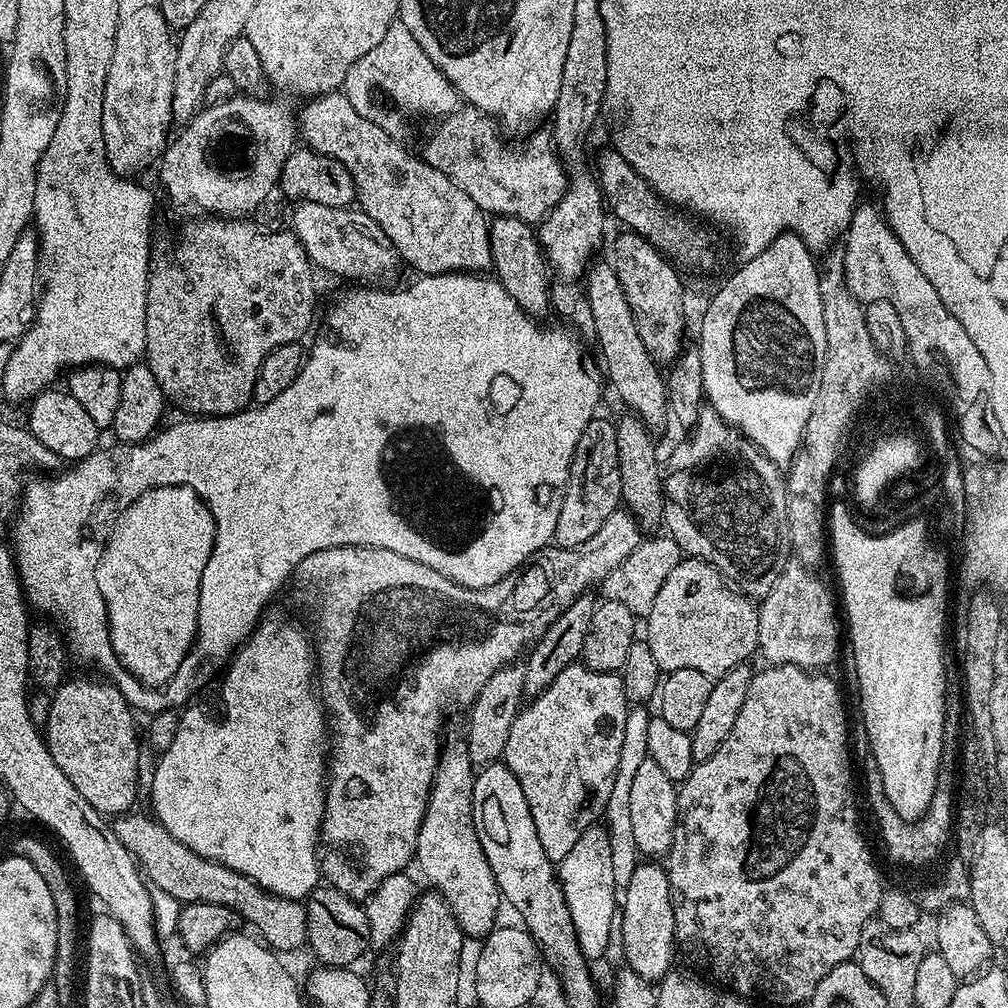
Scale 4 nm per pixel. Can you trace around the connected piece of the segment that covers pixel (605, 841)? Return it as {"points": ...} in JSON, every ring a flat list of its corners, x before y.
{"points":[[593,826,584,831,582,838,574,842,574,850,570,850,566,858,559,860,558,875,566,898,566,906,570,906,570,918,576,929,606,930,618,908,618,889,610,863,610,838,607,827]]}

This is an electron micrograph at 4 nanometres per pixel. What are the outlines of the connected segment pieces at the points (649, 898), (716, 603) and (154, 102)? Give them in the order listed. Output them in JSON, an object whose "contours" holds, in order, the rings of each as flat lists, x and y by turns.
{"contours":[[[656,862,637,863,634,878,622,890,622,942,624,943,623,963,632,968,634,974,649,982,658,982,673,967,672,955,677,955,674,910,667,871]],[[681,558,662,582,662,590,658,590,658,598,654,598,646,617,650,654,654,654,661,673,698,670,698,674,719,678,745,663,747,656,760,647,758,608,751,602,714,565,699,558]],[[155,3,144,4,141,8,132,8,123,13,120,18,120,25,116,31,116,41,114,42,114,58,110,58,110,70,106,74,106,94,102,98,102,134,104,135,104,145,108,155,108,165,112,171,117,174,136,174,143,168,148,168,157,163,160,157,164,155,165,148,170,143,168,136,168,127,174,124,172,119,172,99,174,98,174,78,176,77,176,45,173,29,168,27,166,18,160,13,159,7]]]}

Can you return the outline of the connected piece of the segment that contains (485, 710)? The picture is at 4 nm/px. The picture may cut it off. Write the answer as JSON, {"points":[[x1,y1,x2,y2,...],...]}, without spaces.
{"points":[[513,662,500,668,482,686,478,698,472,704,468,716,468,732,466,739,468,742,468,753,470,762,477,768,481,769,487,764,497,763,503,757,506,750,506,738,510,738,510,726,514,726,514,718,522,705,525,703,524,695,524,664]]}

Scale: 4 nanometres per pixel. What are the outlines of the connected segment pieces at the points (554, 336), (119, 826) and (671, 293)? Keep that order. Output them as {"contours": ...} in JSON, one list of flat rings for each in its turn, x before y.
{"contours":[[[443,272,437,276,420,276,409,288,400,288,397,292,383,292,380,288,352,288,349,292,342,293,333,302,332,309,324,320,320,341,307,353,304,369,269,404,249,406,243,412,235,412,229,416,184,418,188,420,180,420,169,428,161,427,142,444,117,443,116,448,108,448,105,452,91,452,86,459,49,475,52,476,49,480,29,479,15,513,16,525,12,528,12,540,10,539,14,549,16,574,20,577,27,603,48,616,64,620,62,635,69,653,75,659,77,656,84,664,93,664,100,671,97,673,107,678,112,669,109,660,114,653,112,645,106,639,101,604,104,600,102,590,96,589,96,563,102,558,116,520,140,495,146,494,151,488,176,487,179,484,192,487,198,493,216,523,216,541,212,547,210,562,206,570,202,570,202,586,198,586,196,641,186,658,182,658,182,666,178,666,178,672,192,672,192,668,196,668,196,676,200,681,205,679,208,663,223,665,251,636,265,615,269,607,267,604,275,598,276,591,287,580,289,583,293,579,302,558,318,554,318,550,394,550,394,554,402,554,402,558,414,558,414,562,422,562,422,566,430,566,430,570,446,574,446,578,463,588,485,588,497,584,501,578,527,564,541,548,553,543,558,526,558,510,562,510,562,498,566,494,566,482,570,478,570,466,574,450,578,446,578,438,582,438,582,430,586,430,586,426,597,415,596,407,600,404,600,380,591,376,584,365,584,352,579,344,581,341,567,327,539,328,536,324,539,323,527,316,518,302,514,302,514,298,506,294,500,281,488,274]],[[121,814,115,817,114,829,118,841,129,851,139,870,152,888,166,890,181,905,210,902,226,906,236,913,241,921,253,924,255,935,277,953,296,952,308,942,308,926,304,904,298,900,288,900,267,892,258,882,230,870,216,860,199,856,190,846,178,842,159,820,148,814]],[[624,230,621,233,612,244,610,263,614,274,618,274,622,294,626,294,626,302,630,302,630,314,634,314,634,326,638,326,638,335,642,337,642,342,653,360,671,362,680,355,686,344,684,284,680,281,681,273,677,265,662,255,646,237,631,230]]]}

